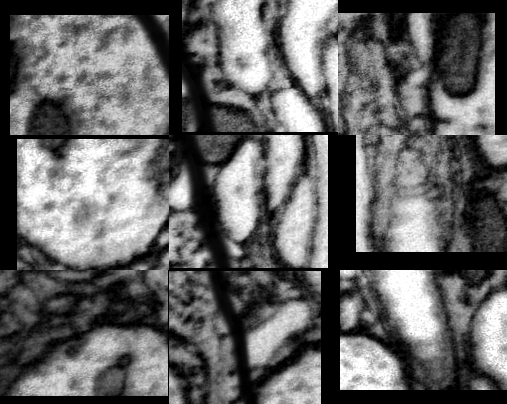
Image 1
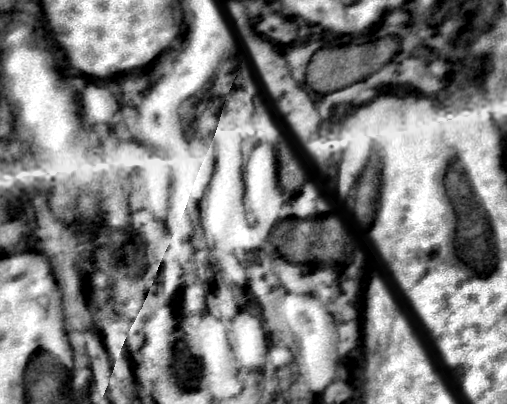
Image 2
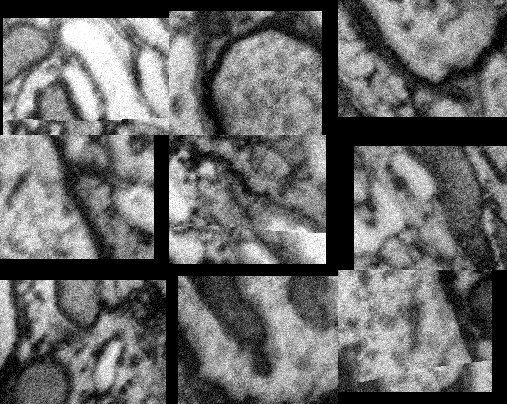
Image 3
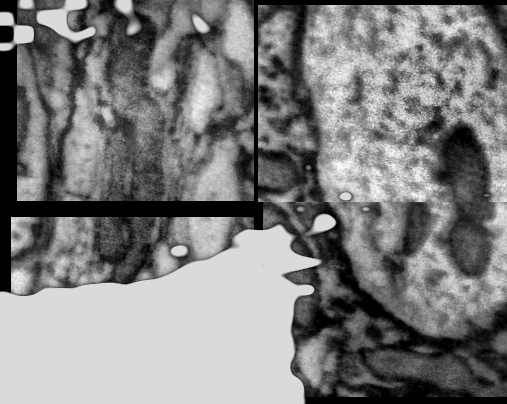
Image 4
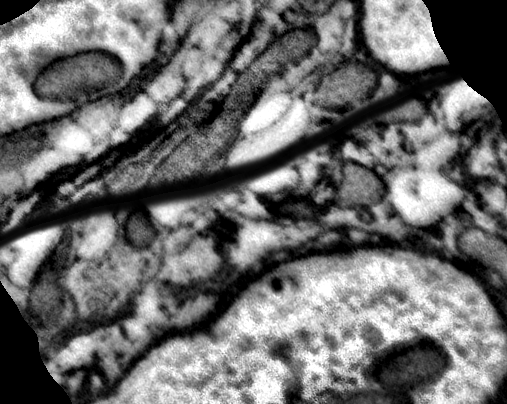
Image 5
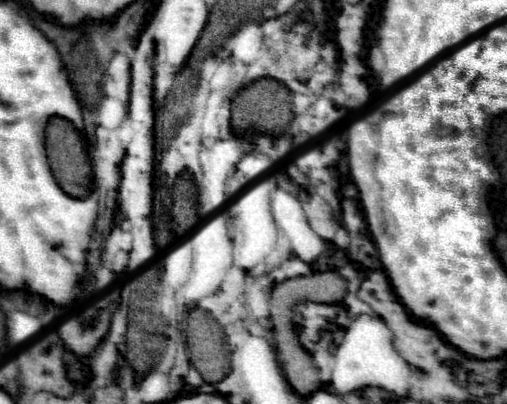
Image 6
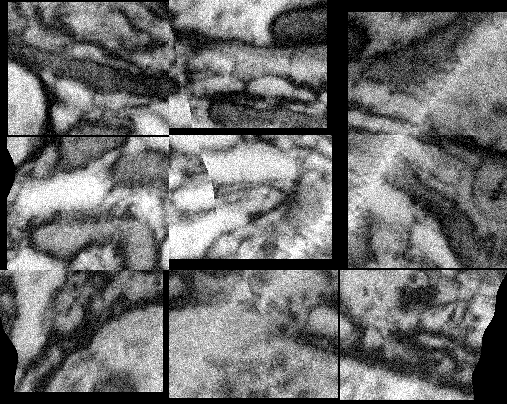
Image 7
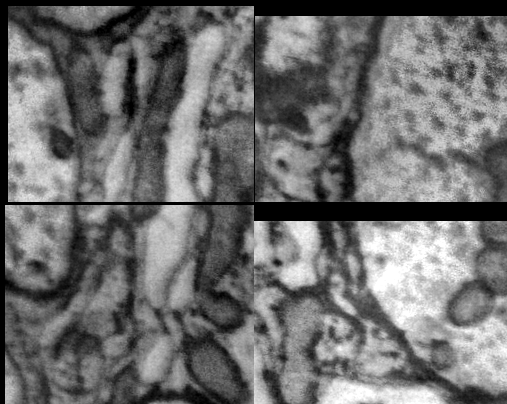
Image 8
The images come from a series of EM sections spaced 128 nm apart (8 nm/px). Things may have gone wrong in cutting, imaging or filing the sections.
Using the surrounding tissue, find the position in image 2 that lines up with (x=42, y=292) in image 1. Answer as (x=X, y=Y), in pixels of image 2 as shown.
(x=424, y=74)

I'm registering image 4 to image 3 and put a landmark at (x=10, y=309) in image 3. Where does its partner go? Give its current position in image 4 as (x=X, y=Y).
(x=357, y=253)

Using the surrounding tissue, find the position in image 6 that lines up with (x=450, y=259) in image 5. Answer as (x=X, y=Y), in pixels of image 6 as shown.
(x=435, y=320)

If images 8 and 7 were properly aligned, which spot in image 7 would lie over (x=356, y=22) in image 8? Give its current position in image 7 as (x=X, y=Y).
(x=398, y=357)

